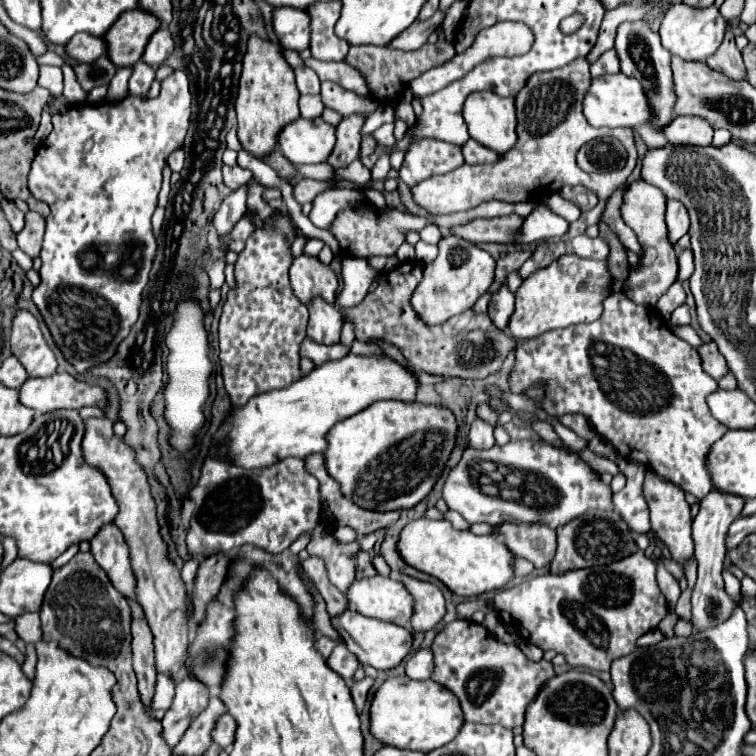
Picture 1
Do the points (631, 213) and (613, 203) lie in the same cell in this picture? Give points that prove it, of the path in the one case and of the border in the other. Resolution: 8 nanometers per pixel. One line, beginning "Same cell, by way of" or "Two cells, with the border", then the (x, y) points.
Two cells, with the border (628, 185), (627, 192), (624, 194), (624, 203), (621, 205), (621, 219), (636, 233), (642, 249), (642, 253), (639, 255)

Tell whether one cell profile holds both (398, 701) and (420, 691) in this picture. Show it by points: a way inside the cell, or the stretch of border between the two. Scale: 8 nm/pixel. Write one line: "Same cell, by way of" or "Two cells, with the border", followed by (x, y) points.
Same cell, by way of (409, 695)

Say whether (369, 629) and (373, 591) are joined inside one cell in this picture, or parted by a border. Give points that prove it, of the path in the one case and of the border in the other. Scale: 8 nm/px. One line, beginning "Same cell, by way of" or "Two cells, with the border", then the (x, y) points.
Two cells, with the border (353, 608), (360, 612), (362, 616), (367, 616), (373, 619), (378, 619), (384, 622), (396, 624), (396, 626), (410, 628)

